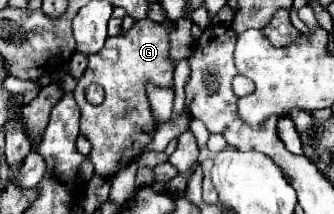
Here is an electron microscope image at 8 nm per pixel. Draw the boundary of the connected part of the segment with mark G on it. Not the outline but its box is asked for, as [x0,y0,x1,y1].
[74,20,174,178]

